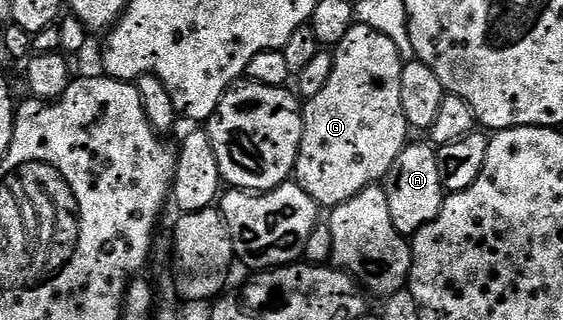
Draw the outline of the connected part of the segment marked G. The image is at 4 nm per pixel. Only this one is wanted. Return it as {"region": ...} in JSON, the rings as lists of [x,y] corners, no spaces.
{"region":[[[355,22],[354,27],[344,33],[344,41],[333,48],[332,54],[334,64],[328,85],[324,85],[316,97],[305,100],[302,107],[302,140],[293,173],[293,178],[304,189],[304,193],[316,200],[322,209],[338,207],[356,197],[356,193],[365,187],[381,184],[408,142],[408,124],[400,105],[403,62],[396,45],[384,33]]]}

